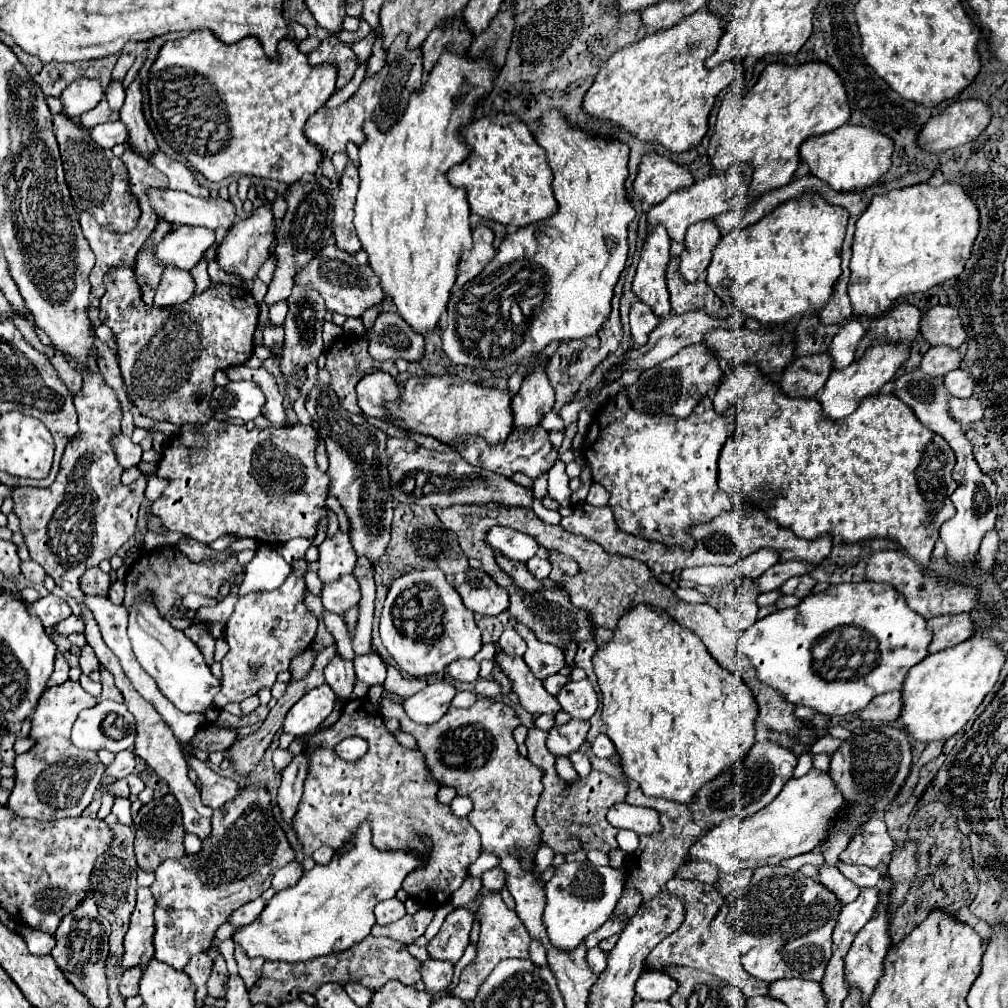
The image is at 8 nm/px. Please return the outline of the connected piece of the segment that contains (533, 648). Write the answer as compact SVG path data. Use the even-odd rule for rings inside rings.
M516 624L514 630L526 640L528 644L528 652L524 654L524 662L530 666L532 674L536 678L546 678L550 674L556 674L566 662L564 662L564 652L560 652L558 646L552 644L544 644L540 642L526 626Z

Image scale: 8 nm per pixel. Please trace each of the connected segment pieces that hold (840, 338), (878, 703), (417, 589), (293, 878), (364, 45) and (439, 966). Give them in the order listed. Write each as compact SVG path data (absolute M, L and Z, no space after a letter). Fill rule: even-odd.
M850 320L846 326L838 330L832 344L828 346L828 354L832 358L832 368L846 368L854 360L854 350L864 336L864 328L858 320Z
M888 692L876 696L864 710L856 712L862 720L870 722L894 722L900 716L900 692Z
M436 568L412 570L390 586L380 618L380 638L400 670L414 678L438 674L454 660L474 658L482 648L474 614L462 604L460 594Z
M290 862L288 866L284 866L272 880L272 888L278 892L278 890L284 890L284 888L290 888L298 882L298 876L302 876L300 872L300 866L298 862Z
M372 32L362 40L362 42L358 42L356 46L352 46L352 50L356 52L356 58L358 58L358 64L364 64L364 62L368 62L368 56L372 54L372 44L374 44L374 36L372 36Z
M428 958L422 962L422 982L430 992L444 992L452 984L454 966L442 960Z

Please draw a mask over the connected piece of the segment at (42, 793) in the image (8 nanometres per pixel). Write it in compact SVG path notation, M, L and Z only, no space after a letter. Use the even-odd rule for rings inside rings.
M72 680L46 690L32 716L30 734L36 738L36 746L16 758L16 786L8 798L8 810L22 818L60 820L80 816L84 808L88 808L102 780L104 764L98 760L96 752L76 748L70 742L70 730L78 712L94 704L96 698L92 698L78 682Z

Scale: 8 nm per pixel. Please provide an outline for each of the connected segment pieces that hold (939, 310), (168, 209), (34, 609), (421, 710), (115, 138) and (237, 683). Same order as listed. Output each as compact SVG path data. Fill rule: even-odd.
M934 306L922 314L920 334L930 346L960 348L966 342L966 332L952 306Z
M148 190L148 198L158 218L166 222L206 226L210 230L228 230L234 222L234 204L222 198L202 200L180 190Z
M46 594L40 600L28 604L28 612L32 616L38 616L46 628L56 626L60 620L64 620L64 618L68 618L72 614L68 602L60 600L54 594Z
M432 682L418 694L404 700L406 714L418 724L434 724L450 708L450 700L454 698L454 694L456 688L452 684Z
M120 120L94 126L90 130L90 136L100 148L112 148L114 144L126 144L126 128Z
M306 560L294 564L294 572L284 580L284 584L270 592L250 592L240 596L234 614L228 618L226 642L230 646L228 654L222 658L222 690L214 698L216 708L226 704L240 704L248 696L254 696L260 686L272 686L278 672L288 670L290 660L302 654L316 634L318 620L304 606L304 572L308 570Z

